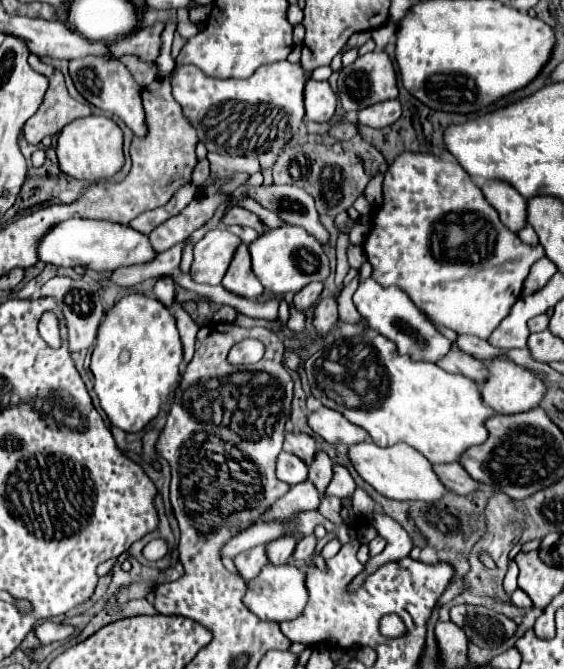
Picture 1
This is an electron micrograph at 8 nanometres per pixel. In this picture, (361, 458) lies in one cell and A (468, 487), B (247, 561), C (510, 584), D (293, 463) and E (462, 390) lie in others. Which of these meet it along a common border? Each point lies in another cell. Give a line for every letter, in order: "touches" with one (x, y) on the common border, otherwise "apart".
A: touches (440, 478)
B: apart
C: apart
D: apart
E: touches (408, 445)

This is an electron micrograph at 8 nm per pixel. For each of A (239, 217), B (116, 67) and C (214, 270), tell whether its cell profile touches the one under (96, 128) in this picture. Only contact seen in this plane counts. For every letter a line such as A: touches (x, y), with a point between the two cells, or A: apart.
A: apart
B: touches (112, 116)
C: apart

